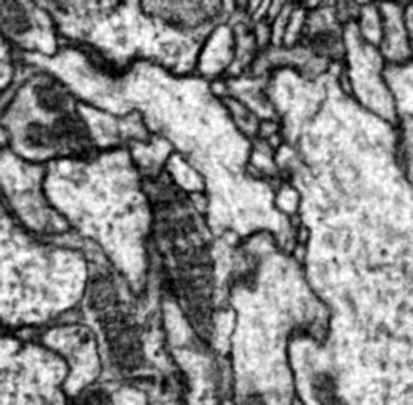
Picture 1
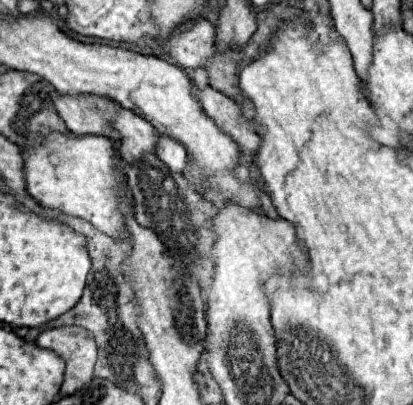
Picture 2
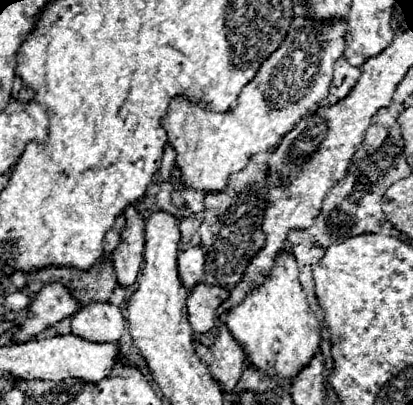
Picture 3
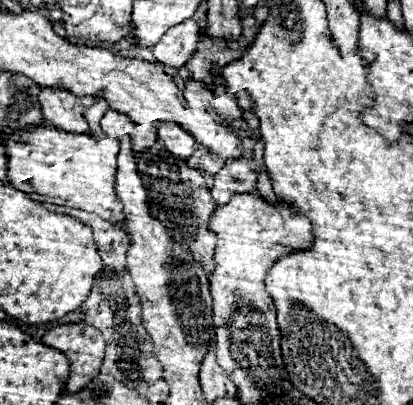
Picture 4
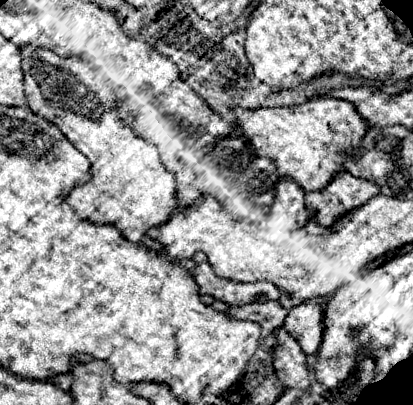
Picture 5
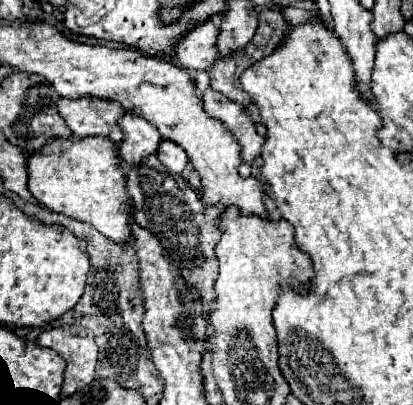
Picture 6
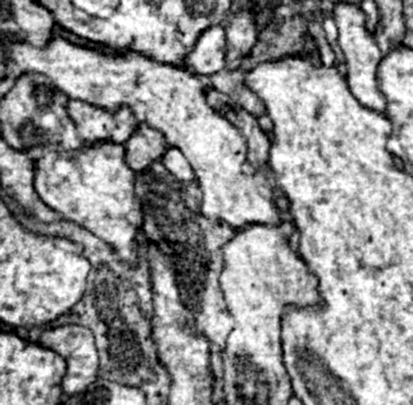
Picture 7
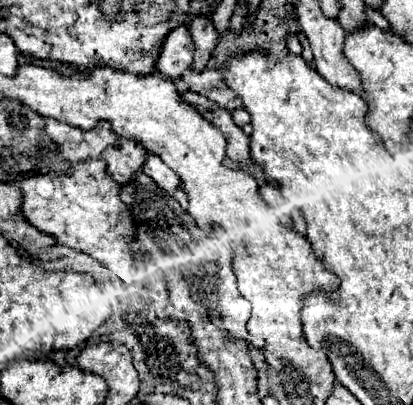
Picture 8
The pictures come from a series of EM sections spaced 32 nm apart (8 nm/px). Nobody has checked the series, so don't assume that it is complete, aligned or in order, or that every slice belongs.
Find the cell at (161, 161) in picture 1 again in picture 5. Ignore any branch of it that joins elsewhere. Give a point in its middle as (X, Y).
(287, 210)

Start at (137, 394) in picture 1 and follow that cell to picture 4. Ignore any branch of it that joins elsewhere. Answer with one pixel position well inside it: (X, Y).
(105, 396)

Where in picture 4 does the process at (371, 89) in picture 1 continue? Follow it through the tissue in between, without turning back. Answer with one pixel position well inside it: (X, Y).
(344, 22)

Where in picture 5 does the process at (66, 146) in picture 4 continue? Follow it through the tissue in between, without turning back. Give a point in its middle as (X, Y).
(304, 142)

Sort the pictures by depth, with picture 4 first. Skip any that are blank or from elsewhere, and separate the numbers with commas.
4, 3, 2, 6, 5, 7, 8, 1

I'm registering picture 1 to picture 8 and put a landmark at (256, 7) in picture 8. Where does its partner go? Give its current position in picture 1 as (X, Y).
(298, 18)

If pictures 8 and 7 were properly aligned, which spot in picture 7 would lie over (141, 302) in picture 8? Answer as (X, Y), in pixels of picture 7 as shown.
(114, 292)

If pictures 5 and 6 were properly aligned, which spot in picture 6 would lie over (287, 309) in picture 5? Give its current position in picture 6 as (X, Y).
(208, 75)

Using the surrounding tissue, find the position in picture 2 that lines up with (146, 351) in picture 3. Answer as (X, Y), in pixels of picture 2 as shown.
(137, 58)

